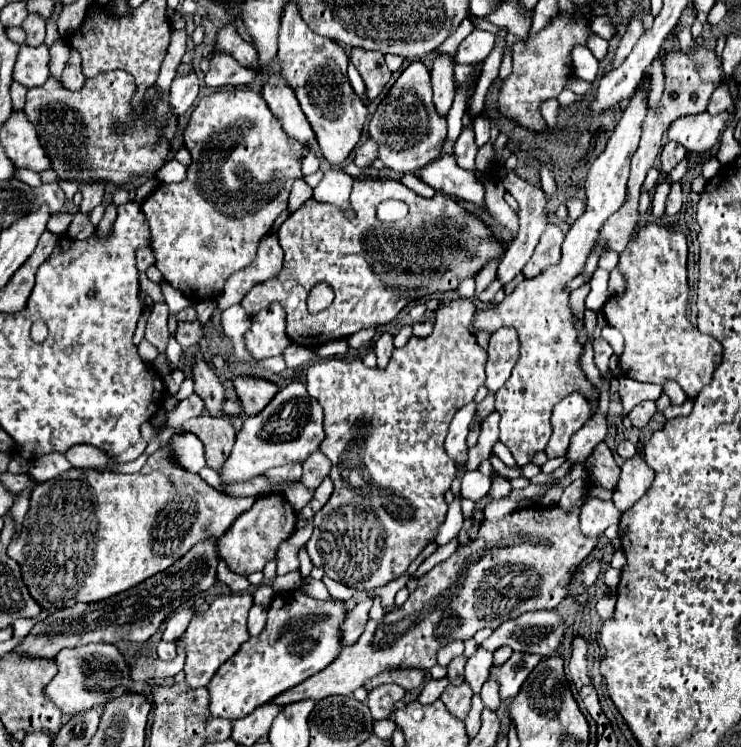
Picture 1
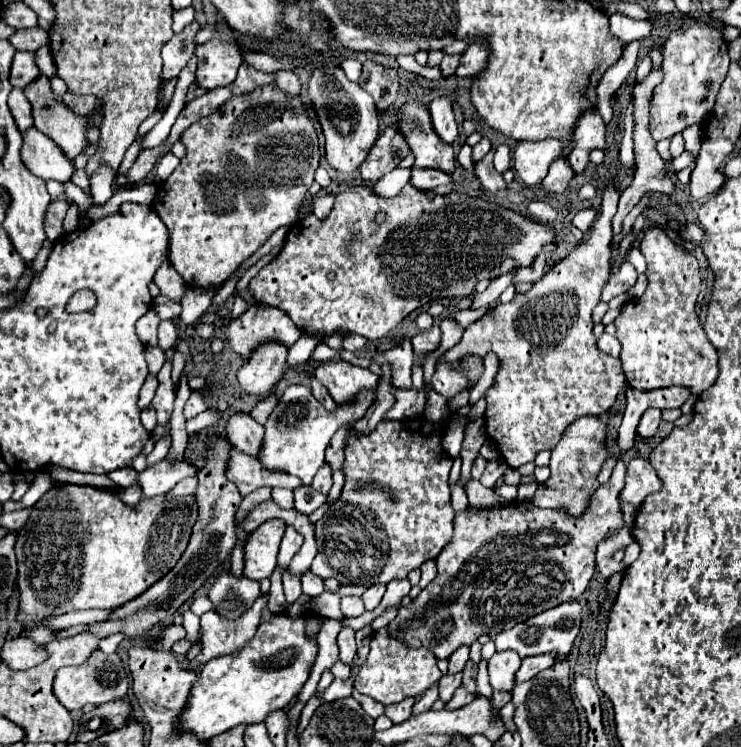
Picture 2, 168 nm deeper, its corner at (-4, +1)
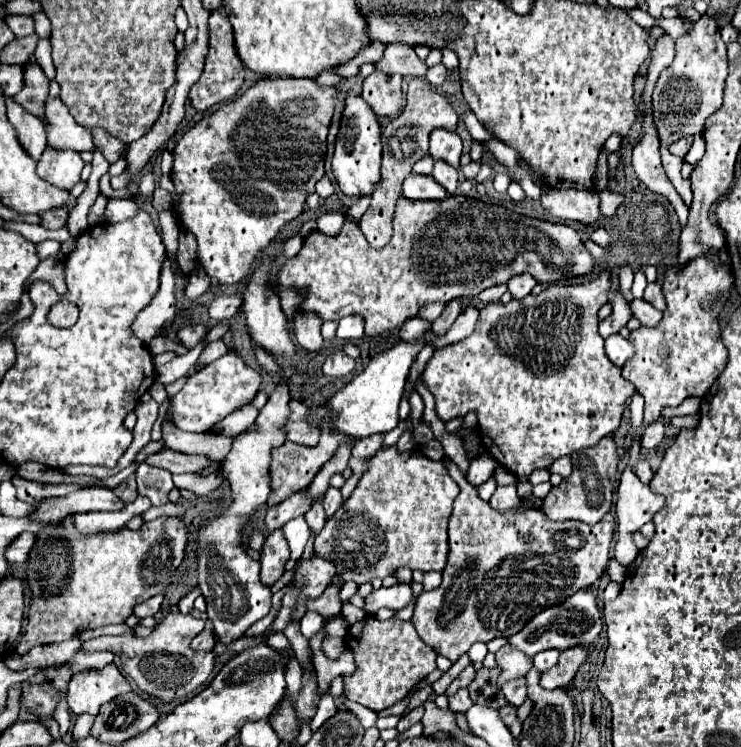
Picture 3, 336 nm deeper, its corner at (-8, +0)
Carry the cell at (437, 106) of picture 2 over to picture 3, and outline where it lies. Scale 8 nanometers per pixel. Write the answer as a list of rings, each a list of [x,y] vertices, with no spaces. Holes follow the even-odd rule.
[[[434,129],[430,133],[430,151],[428,155],[438,157],[454,165],[456,169],[460,167],[460,155],[462,155],[462,139],[456,131],[448,129]]]

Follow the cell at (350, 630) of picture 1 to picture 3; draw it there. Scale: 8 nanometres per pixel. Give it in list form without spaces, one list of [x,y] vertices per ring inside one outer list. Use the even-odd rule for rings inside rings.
[[[341,675],[334,678],[330,686],[330,693],[334,698],[334,702],[338,709],[346,709],[340,700],[341,695],[343,694],[343,677]]]

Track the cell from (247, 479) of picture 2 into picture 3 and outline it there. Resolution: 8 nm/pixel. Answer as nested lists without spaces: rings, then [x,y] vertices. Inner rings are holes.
[[[162,449],[160,453],[154,453],[146,459],[148,465],[156,465],[156,467],[164,467],[168,469],[172,475],[180,475],[180,473],[202,473],[206,467],[212,465],[220,465],[218,461],[212,461],[210,457],[204,455],[186,455],[180,451],[170,451],[170,449]]]

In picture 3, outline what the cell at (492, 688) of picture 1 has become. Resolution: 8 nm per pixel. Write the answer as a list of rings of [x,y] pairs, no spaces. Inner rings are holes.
[[[504,645],[496,653],[496,663],[500,669],[500,675],[498,675],[500,689],[506,681],[520,679],[532,669],[532,657],[526,657],[526,653],[518,653],[518,649],[510,649],[510,645]]]

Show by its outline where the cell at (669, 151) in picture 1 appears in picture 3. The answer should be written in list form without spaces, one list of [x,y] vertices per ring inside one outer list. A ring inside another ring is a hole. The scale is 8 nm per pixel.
[[[682,137],[682,141],[676,141],[676,143],[672,143],[668,149],[670,149],[670,153],[672,153],[672,155],[684,157],[684,155],[688,153],[690,145],[692,145],[692,137]]]

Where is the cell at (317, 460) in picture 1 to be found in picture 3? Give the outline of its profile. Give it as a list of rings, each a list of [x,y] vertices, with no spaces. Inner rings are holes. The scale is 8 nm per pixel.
[[[328,487],[326,495],[324,495],[322,505],[324,505],[326,517],[334,515],[334,513],[336,513],[336,509],[342,505],[342,495],[340,495],[340,489],[336,489],[336,487]]]

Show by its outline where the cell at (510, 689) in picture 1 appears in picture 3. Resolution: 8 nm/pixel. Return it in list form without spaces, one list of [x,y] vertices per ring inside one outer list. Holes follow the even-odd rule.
[[[542,651],[542,653],[538,653],[536,657],[534,657],[534,667],[540,671],[540,673],[546,673],[548,669],[552,669],[554,665],[556,665],[556,661],[558,661],[558,655],[560,655],[560,651]]]

